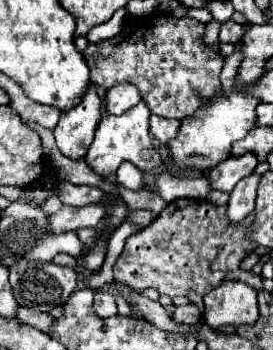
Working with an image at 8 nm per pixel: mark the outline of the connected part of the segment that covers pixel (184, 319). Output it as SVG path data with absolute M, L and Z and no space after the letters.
M194 303L184 305L184 307L176 307L174 313L172 313L172 319L176 323L180 323L180 325L194 325L198 317L200 317L200 311L198 311L198 307Z

